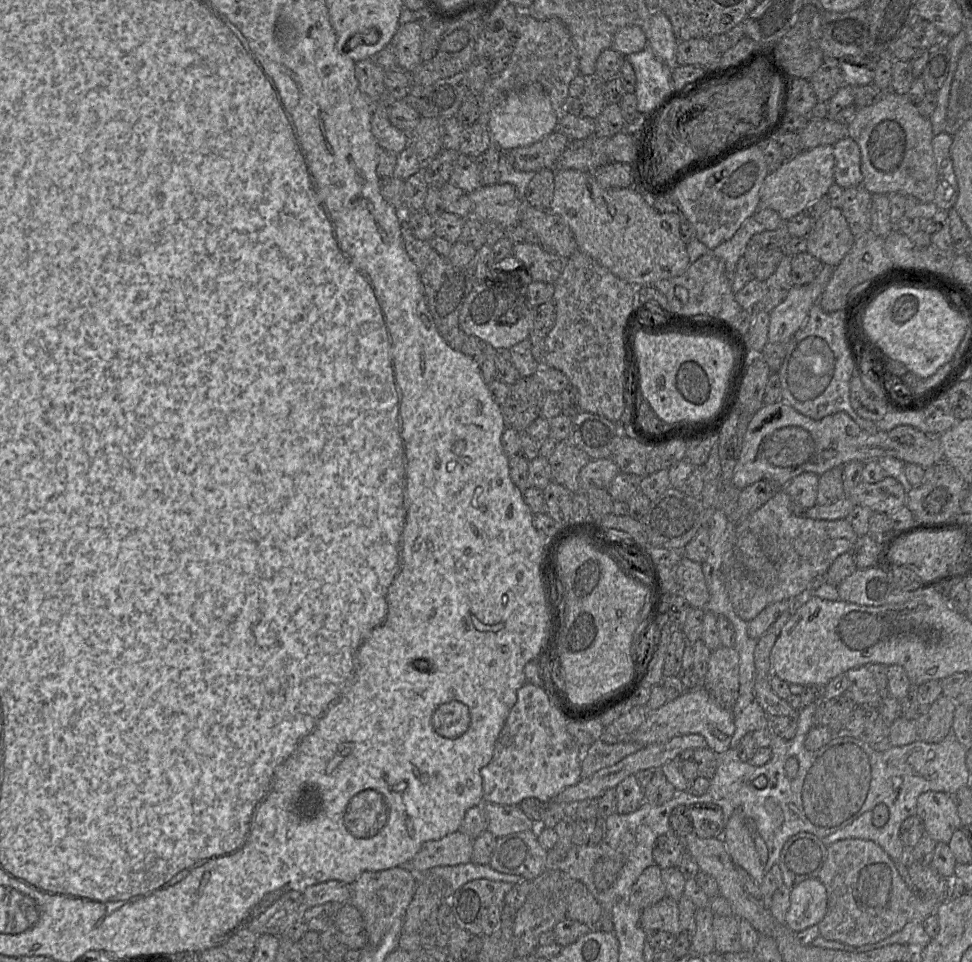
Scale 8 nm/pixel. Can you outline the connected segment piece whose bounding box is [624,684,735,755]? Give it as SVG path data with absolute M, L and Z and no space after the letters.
M700 684L692 690L685 690L682 695L667 701L656 710L649 710L645 721L624 740L646 745L666 742L680 735L699 734L705 738L707 747L719 755L730 748L734 730L732 710L717 705L705 687Z

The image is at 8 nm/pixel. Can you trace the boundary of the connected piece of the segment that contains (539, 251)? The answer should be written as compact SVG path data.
M515 243L512 255L520 261L532 281L549 284L557 281L568 259L533 243Z

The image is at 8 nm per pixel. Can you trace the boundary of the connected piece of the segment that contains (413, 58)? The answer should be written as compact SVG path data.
M413 21L400 25L391 45L397 57L398 66L413 71L421 62L422 26Z

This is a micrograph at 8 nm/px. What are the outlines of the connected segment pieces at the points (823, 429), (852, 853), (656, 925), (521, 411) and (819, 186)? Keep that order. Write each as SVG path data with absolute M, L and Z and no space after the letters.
M776 402L763 405L749 422L740 455L733 467L732 483L740 490L758 481L770 481L784 488L790 480L802 473L811 472L821 476L851 461L867 462L884 456L923 468L943 461L939 437L910 425L899 425L887 432L868 433L845 412L813 420L788 404Z
M849 838L828 846L818 879L827 891L827 912L818 923L820 935L852 946L878 942L911 921L923 922L945 900L917 893L900 876L890 856L871 840Z
M666 897L641 911L641 926L645 932L656 930L668 932L675 937L680 934L677 900Z
M539 371L529 377L520 377L510 386L509 394L501 405L506 427L525 433L541 417L541 408L547 393L539 378Z
M833 145L803 149L793 158L786 160L777 170L768 173L761 189L760 207L774 210L783 222L805 212L809 205L825 196L835 183L834 166Z

